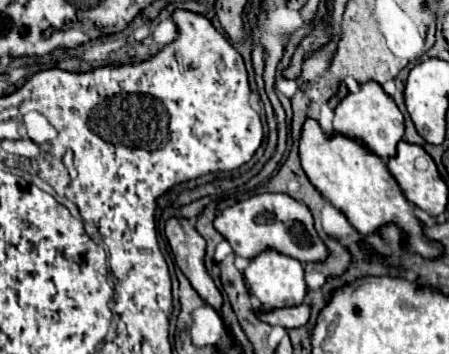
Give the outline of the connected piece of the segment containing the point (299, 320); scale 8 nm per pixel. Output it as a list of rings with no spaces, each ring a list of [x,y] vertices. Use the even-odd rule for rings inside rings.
[[[300,304],[296,308],[280,308],[276,312],[264,312],[260,318],[272,326],[276,324],[284,328],[300,328],[306,326],[310,320],[310,306]]]

